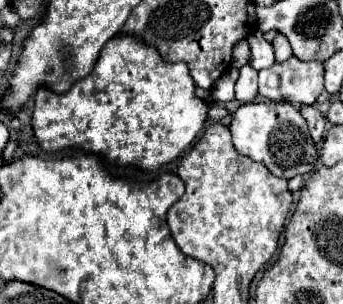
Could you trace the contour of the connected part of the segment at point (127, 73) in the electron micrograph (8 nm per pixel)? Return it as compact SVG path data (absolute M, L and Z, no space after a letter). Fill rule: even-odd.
M123 34L111 38L87 80L75 82L65 94L37 90L31 124L35 140L45 152L79 148L103 156L109 164L133 164L151 172L173 162L207 120L209 106L195 96L189 68L163 62L157 50L137 38Z

